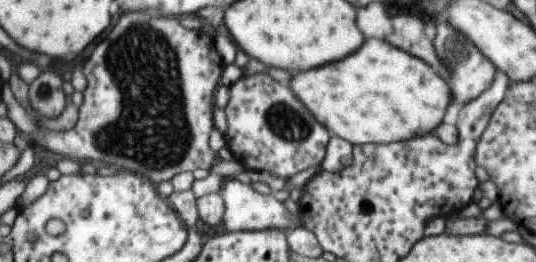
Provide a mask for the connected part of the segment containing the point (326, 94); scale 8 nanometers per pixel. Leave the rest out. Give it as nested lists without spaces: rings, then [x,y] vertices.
[[[369,38],[343,62],[294,74],[287,84],[327,130],[356,144],[391,144],[433,133],[454,99],[448,80],[383,40]]]

